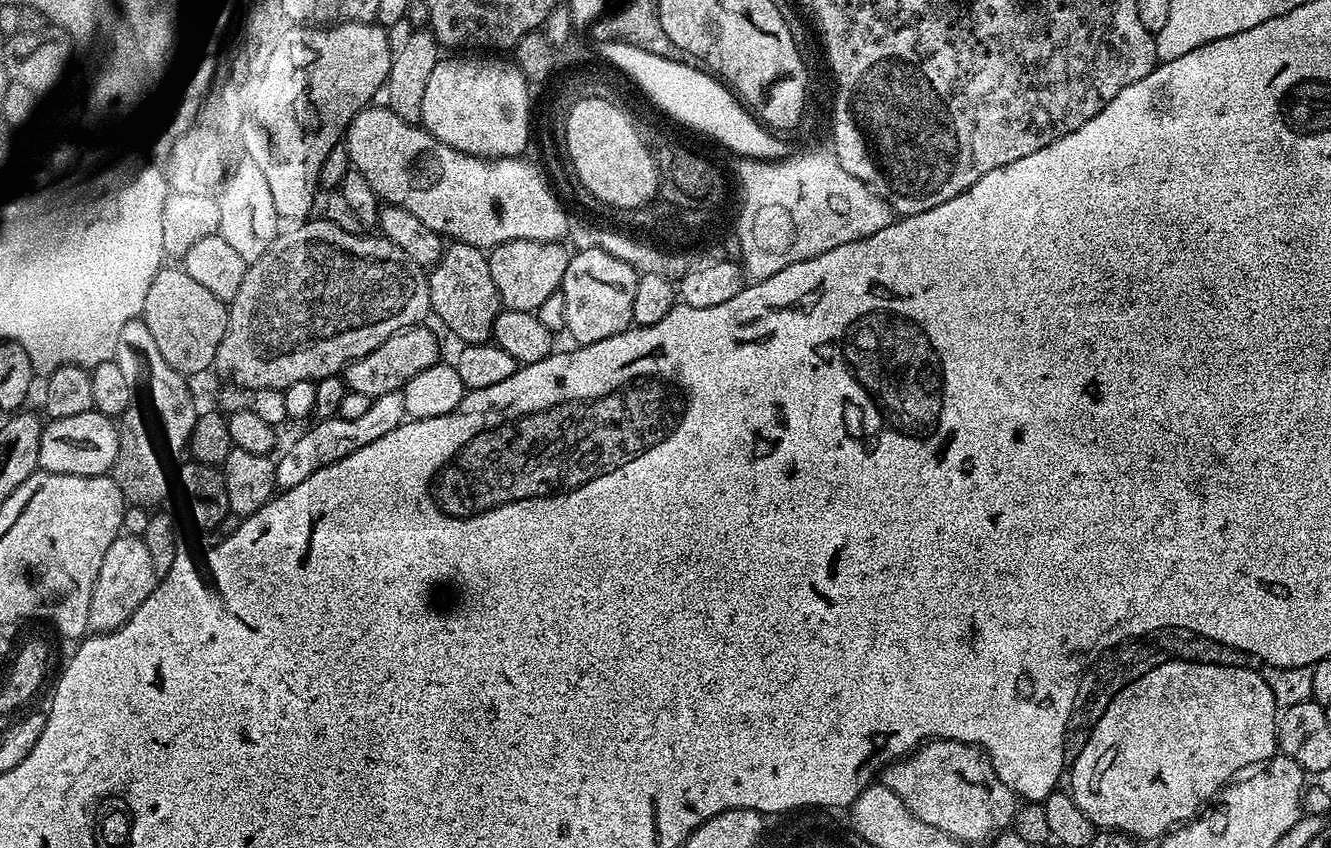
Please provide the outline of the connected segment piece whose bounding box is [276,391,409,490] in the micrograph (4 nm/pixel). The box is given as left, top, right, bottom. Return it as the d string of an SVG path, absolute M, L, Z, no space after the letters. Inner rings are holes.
M403 391L387 392L373 399L372 405L366 414L357 419L347 421L339 414L333 414L321 419L309 432L304 432L284 453L279 453L276 460L276 487L283 490L298 486L298 482L306 482L310 474L322 470L322 466L330 466L350 454L354 450L362 450L362 446L370 446L370 442L398 430L404 421L409 419L406 398Z

